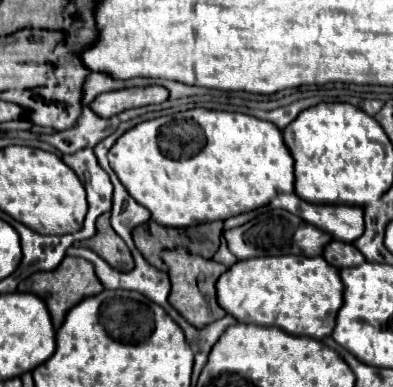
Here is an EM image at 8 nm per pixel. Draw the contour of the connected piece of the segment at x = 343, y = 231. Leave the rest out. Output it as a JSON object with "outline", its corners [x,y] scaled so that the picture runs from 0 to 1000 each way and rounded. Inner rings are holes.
{"outline":[[[753,501],[712,506],[702,512],[707,537],[723,537],[733,548],[753,548],[768,568],[784,568],[789,579],[804,579],[804,589],[819,589],[835,599],[850,620],[901,625],[926,599],[926,548],[906,532],[875,532],[875,527],[784,527],[763,517]]]}

